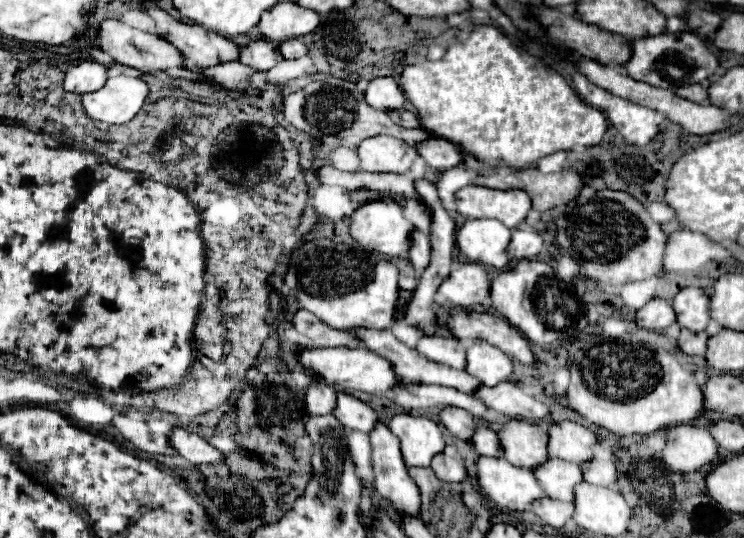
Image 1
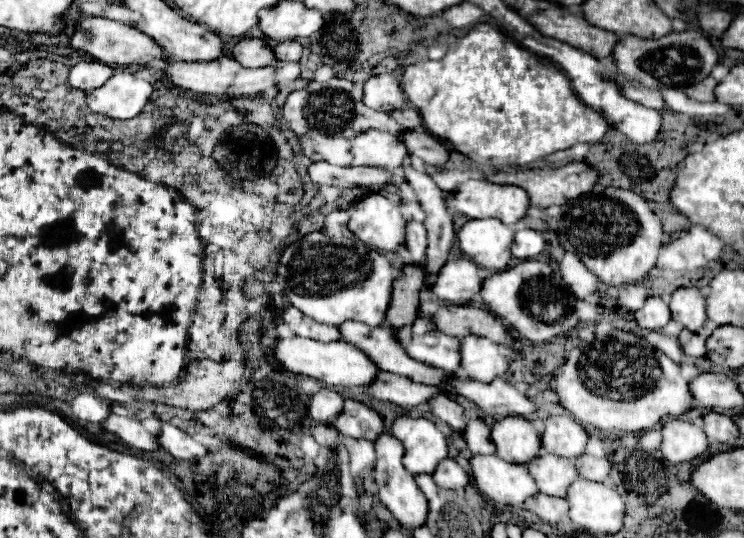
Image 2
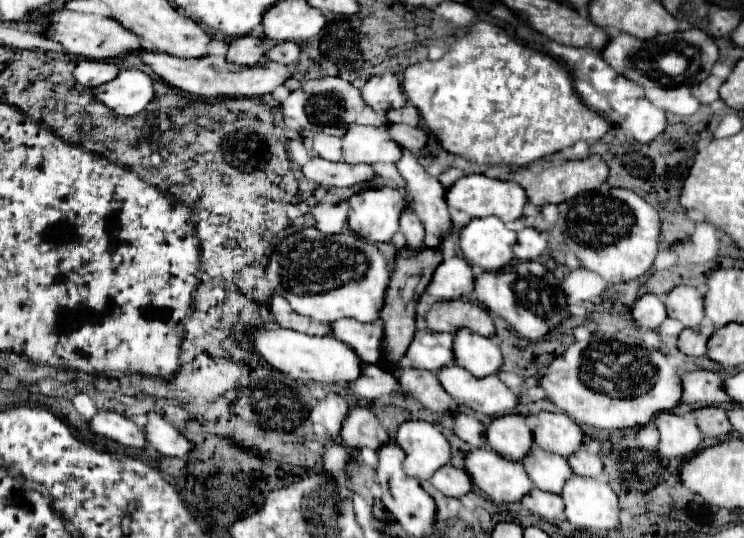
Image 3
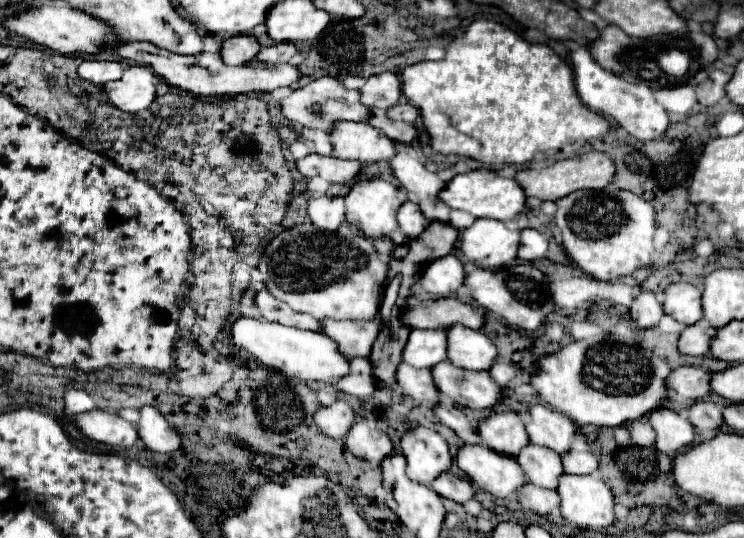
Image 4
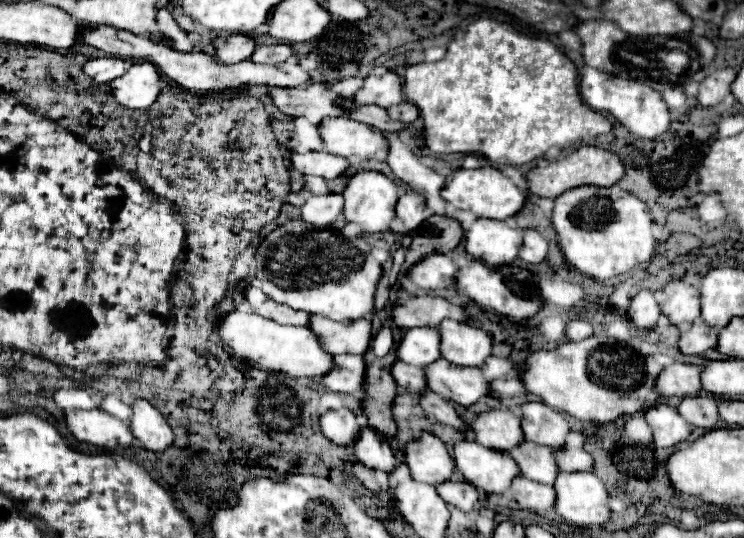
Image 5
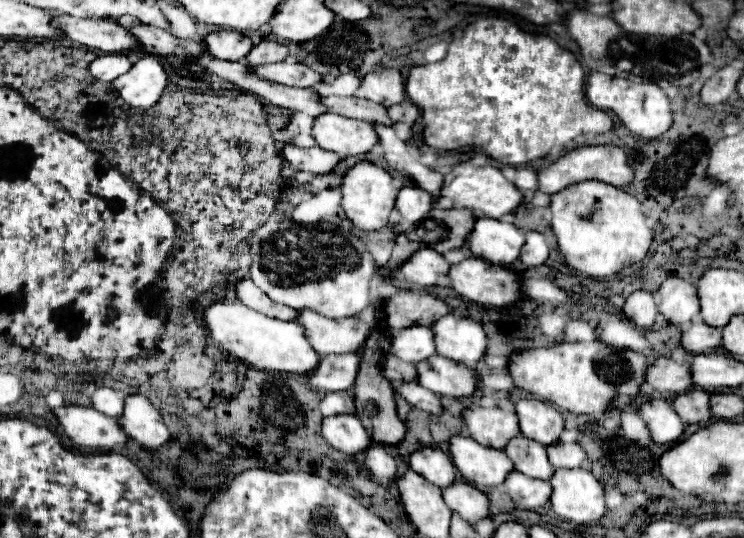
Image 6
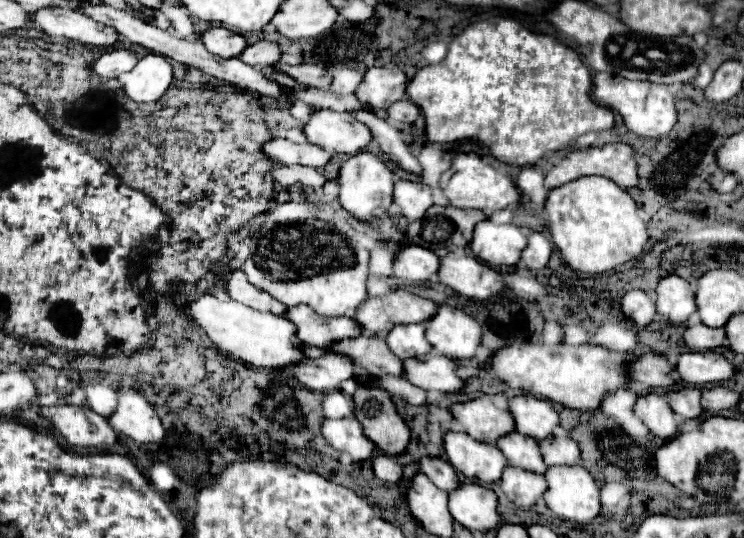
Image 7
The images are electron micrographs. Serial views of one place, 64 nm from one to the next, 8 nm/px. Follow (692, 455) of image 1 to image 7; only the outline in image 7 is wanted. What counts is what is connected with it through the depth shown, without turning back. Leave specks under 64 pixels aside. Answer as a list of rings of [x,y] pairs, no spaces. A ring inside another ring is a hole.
[[[644,394],[634,404],[634,414],[648,426],[658,438],[674,438],[678,434],[678,416],[668,408],[666,396]]]

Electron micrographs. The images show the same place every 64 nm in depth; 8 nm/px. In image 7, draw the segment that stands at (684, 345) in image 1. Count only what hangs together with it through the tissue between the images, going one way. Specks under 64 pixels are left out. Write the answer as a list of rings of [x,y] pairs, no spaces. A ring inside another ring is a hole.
[[[694,324],[684,332],[684,342],[694,352],[710,352],[712,348],[728,346],[724,328],[708,328],[704,324]]]

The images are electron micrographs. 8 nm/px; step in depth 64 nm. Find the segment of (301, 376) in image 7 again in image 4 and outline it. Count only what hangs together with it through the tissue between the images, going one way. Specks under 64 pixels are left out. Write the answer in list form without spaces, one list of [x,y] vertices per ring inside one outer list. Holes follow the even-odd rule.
[[[350,358],[350,374],[340,378],[336,384],[338,392],[356,396],[356,398],[370,398],[374,396],[374,378],[372,378],[372,364],[364,358]]]

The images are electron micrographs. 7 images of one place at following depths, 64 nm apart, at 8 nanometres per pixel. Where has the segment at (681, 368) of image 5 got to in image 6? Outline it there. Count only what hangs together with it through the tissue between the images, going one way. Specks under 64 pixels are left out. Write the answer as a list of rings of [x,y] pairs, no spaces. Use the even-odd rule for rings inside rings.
[[[656,358],[646,370],[646,384],[654,392],[664,392],[668,396],[684,394],[690,390],[690,372],[686,364],[678,364],[668,358]]]

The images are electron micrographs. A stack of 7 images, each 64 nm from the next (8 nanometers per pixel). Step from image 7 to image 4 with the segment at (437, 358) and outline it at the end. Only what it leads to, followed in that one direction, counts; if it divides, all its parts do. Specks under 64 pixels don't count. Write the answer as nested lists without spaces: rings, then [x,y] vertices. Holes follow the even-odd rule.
[[[448,360],[436,364],[430,372],[440,396],[460,406],[490,408],[502,396],[502,388],[490,378],[488,372],[472,372],[456,368]]]

